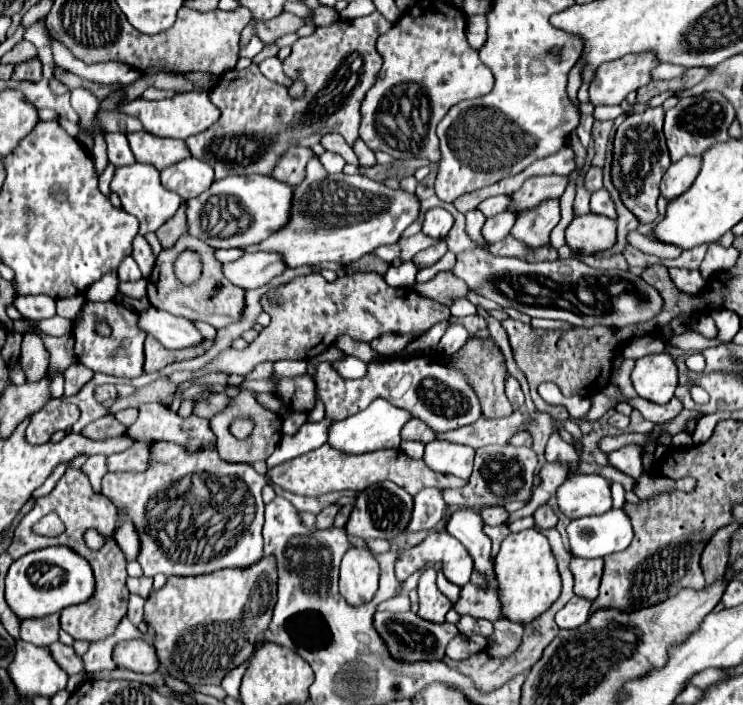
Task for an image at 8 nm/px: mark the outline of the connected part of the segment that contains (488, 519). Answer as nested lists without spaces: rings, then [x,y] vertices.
[[[492,506],[492,508],[484,508],[480,512],[484,524],[490,524],[490,526],[500,526],[500,524],[506,524],[508,520],[508,510],[504,506]]]

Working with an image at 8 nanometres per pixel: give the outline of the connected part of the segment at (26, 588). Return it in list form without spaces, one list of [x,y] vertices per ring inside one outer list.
[[[48,546],[20,556],[6,574],[6,604],[20,618],[42,618],[66,606],[86,602],[94,590],[94,574],[88,562],[64,546]]]

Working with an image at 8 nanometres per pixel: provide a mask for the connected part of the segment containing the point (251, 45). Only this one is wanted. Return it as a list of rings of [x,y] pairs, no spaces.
[[[252,38],[246,46],[240,48],[240,54],[238,54],[238,56],[240,56],[240,58],[254,58],[262,48],[264,48],[264,44],[262,44],[258,38]]]

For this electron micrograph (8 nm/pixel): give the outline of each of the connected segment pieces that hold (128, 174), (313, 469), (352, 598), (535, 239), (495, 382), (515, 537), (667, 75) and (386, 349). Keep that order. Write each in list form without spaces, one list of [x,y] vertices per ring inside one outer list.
[[[130,164],[130,166],[120,166],[114,172],[114,178],[110,182],[110,190],[118,194],[122,200],[122,210],[128,214],[136,216],[140,220],[140,234],[144,236],[146,232],[156,232],[168,218],[176,214],[176,210],[182,204],[182,198],[176,196],[176,192],[166,190],[160,184],[160,172],[152,164]]]
[[[330,444],[320,446],[320,450],[312,450],[308,454],[302,454],[300,458],[294,458],[292,462],[284,462],[276,468],[272,468],[266,474],[274,484],[282,486],[284,490],[300,496],[322,496],[328,492],[340,492],[340,490],[354,490],[362,492],[370,484],[392,480],[400,488],[404,488],[410,496],[416,496],[422,488],[460,488],[466,484],[466,480],[448,476],[448,474],[436,474],[434,470],[428,470],[428,466],[422,460],[414,460],[406,456],[402,450],[376,450],[376,454],[344,454]]]
[[[348,548],[340,564],[340,594],[348,604],[368,602],[378,590],[378,560],[364,548]]]
[[[542,202],[536,210],[520,214],[512,228],[512,236],[524,242],[530,250],[542,248],[550,242],[550,230],[560,222],[560,202]]]
[[[468,340],[462,350],[458,350],[452,358],[446,360],[450,366],[462,368],[466,378],[472,382],[472,388],[476,390],[480,402],[482,402],[482,414],[486,418],[504,418],[510,416],[514,410],[504,394],[504,374],[506,374],[506,366],[504,366],[504,358],[500,348],[494,342],[480,342],[480,340]]]
[[[536,528],[510,534],[494,560],[494,576],[498,584],[498,598],[502,606],[502,616],[516,624],[534,622],[544,610],[548,610],[560,596],[562,584],[556,570],[556,560],[550,552],[548,538]]]
[[[658,64],[658,66],[652,70],[652,80],[670,80],[670,78],[682,76],[684,70],[686,70],[686,68],[672,66],[672,64]]]
[[[384,334],[376,340],[372,340],[372,348],[378,352],[378,354],[384,354],[384,356],[392,356],[392,354],[400,354],[416,336],[414,334]]]

